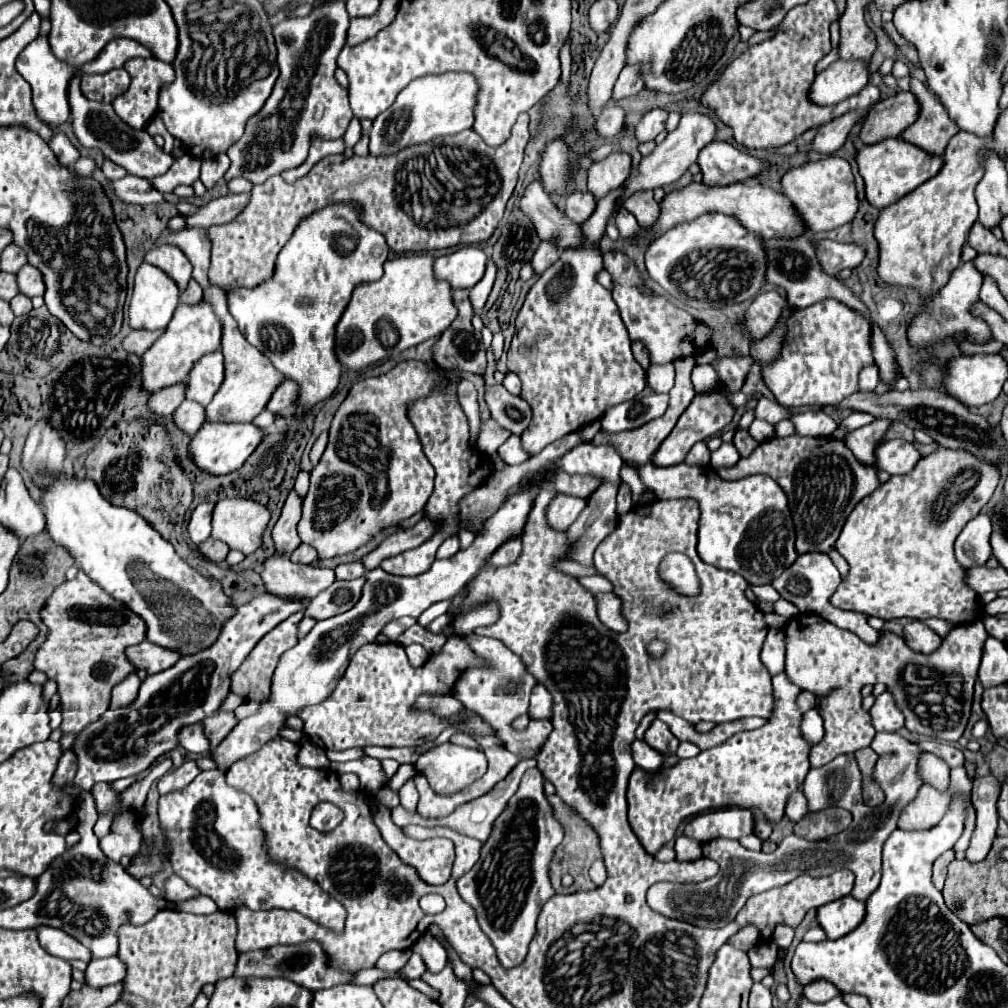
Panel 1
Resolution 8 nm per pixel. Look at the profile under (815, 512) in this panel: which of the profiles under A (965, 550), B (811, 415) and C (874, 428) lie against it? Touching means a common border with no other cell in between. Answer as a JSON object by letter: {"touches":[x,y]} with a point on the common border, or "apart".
{"A":"apart","B":{"touches":[812,436]},"C":{"touches":[854,454]}}

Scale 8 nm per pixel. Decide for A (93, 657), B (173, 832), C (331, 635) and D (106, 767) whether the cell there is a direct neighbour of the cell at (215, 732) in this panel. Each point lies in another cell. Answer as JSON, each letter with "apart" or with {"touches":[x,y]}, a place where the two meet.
{"A":"apart","B":"apart","C":{"touches":[225,737]},"D":{"touches":[209,715]}}

